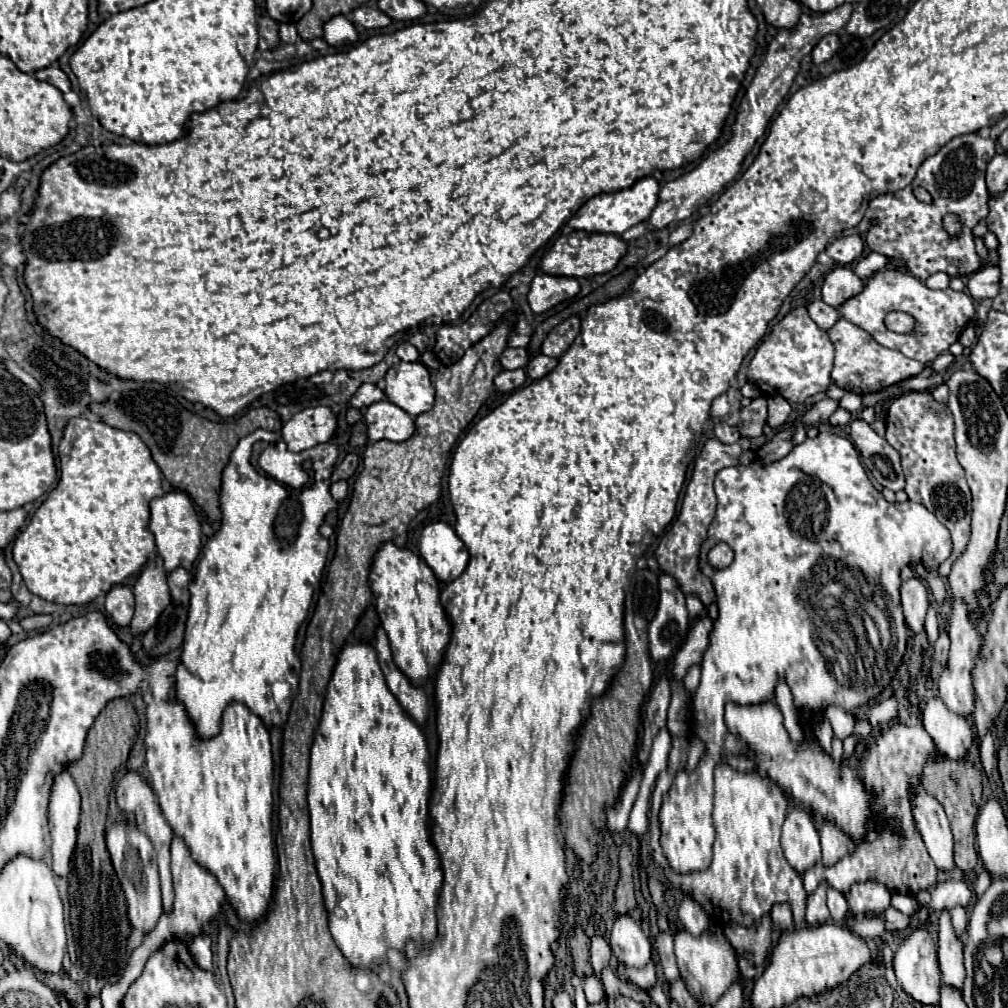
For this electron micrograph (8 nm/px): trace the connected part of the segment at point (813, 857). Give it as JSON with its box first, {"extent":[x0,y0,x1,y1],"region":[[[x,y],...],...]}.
{"extent":[782,809,822,875],"region":[[[790,809],[782,827],[782,851],[788,863],[804,875],[822,859],[820,837],[814,819],[804,809]]]}

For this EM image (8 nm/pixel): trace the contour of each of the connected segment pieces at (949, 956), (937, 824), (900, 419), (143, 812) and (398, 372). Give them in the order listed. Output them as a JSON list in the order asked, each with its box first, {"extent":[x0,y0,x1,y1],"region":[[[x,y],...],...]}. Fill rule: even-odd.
[{"extent":[938,913,964,987],"region":[[[950,913],[940,915],[940,933],[938,933],[938,961],[942,971],[942,985],[962,987],[964,981],[964,963],[962,963],[962,941],[954,935],[950,925]]]},{"extent":[910,783,954,871],"region":[[[916,783],[912,787],[910,803],[912,803],[912,817],[916,831],[924,839],[932,861],[936,863],[938,869],[952,871],[954,869],[952,833],[942,805],[924,791],[922,783]]]},{"extent":[886,391,972,577],"region":[[[910,391],[894,399],[886,419],[886,441],[900,453],[902,469],[906,475],[906,487],[910,501],[924,505],[932,511],[940,523],[944,523],[952,535],[952,555],[938,567],[940,577],[950,575],[954,561],[966,551],[970,541],[970,515],[972,515],[972,497],[968,483],[964,479],[964,469],[956,459],[954,445],[954,419],[946,403],[934,401],[930,391]]]},{"extent":[116,773,172,911],"region":[[[126,773],[124,779],[120,779],[118,787],[116,787],[116,799],[118,799],[118,807],[126,813],[126,817],[138,827],[142,829],[154,843],[156,853],[158,853],[158,865],[160,865],[160,887],[162,887],[162,901],[164,901],[164,911],[172,909],[172,877],[170,877],[170,841],[172,841],[172,829],[166,823],[156,797],[150,789],[150,785],[146,785],[144,777],[140,773]]]},{"extent":[386,363,434,417],"region":[[[396,363],[388,369],[386,377],[386,397],[408,415],[418,417],[430,411],[434,405],[434,387],[430,383],[430,373],[422,363]]]}]

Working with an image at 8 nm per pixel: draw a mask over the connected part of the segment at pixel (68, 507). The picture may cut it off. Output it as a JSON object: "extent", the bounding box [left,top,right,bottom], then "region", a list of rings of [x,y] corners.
{"extent":[12,417,164,605],"region":[[[84,417],[70,419],[58,449],[60,481],[32,515],[28,527],[18,533],[12,553],[32,595],[38,595],[50,603],[86,605],[98,595],[108,593],[110,587],[122,583],[128,575],[138,573],[156,551],[154,535],[148,529],[148,503],[152,497],[164,493],[162,473],[152,461],[148,447],[136,433],[120,431],[102,421],[90,421]]]}

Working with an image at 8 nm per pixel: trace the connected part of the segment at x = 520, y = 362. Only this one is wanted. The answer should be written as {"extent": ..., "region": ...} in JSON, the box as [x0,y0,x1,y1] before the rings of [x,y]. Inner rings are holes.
{"extent":[500,349,528,369],"region":[[[504,349],[500,355],[500,365],[502,369],[522,369],[528,363],[528,353],[526,349]]]}

